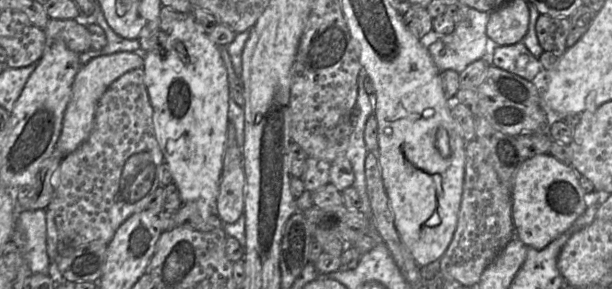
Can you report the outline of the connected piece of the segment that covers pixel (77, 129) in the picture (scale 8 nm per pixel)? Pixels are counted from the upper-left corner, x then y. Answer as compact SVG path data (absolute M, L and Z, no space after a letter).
M116 52L95 57L81 66L73 81L71 99L66 107L61 133L56 143L56 149L63 156L72 153L87 140L94 127L96 107L101 96L120 76L130 70L143 68L143 56L135 52Z

